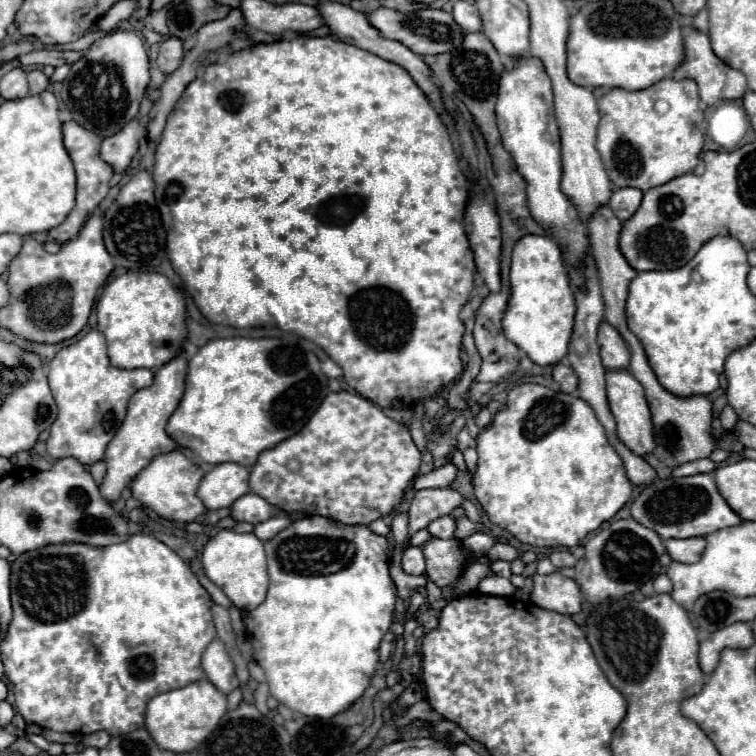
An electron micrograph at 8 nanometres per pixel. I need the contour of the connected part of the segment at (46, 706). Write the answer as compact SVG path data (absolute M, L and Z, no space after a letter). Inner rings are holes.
M133 534L129 536L129 540L121 544L111 544L109 548L93 548L89 544L49 544L45 548L25 552L17 556L17 560L11 564L11 602L13 620L9 624L5 640L1 642L1 658L7 680L9 684L13 684L13 706L25 718L25 722L55 732L75 734L83 730L83 734L91 734L97 730L105 730L111 736L119 736L141 728L145 722L145 706L153 696L203 678L201 656L209 642L217 636L211 614L211 596L207 594L207 590L199 584L189 564L181 556L177 556L169 546L147 534Z

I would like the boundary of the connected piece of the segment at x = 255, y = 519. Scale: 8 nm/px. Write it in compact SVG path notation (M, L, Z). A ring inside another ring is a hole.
M245 494L231 506L231 516L237 518L239 522L259 524L259 522L265 522L279 514L283 514L283 510L269 504L265 498L257 496L257 494Z

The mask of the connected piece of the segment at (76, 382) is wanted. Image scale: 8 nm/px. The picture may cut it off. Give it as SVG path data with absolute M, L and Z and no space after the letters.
M95 328L71 346L61 348L49 366L49 386L55 396L59 416L53 422L45 442L47 454L55 460L71 456L87 466L99 462L105 454L105 446L125 418L127 402L137 390L135 380L141 380L141 388L153 384L153 370L123 370L111 366L105 348L105 336Z

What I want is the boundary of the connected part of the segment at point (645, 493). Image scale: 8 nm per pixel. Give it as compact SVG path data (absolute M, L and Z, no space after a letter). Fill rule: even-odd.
M695 474L695 476L683 476L683 478L669 476L649 484L633 500L631 516L645 528L657 532L663 540L707 536L709 532L715 532L727 526L737 526L741 522L741 518L727 506L727 502L719 494L711 474Z

